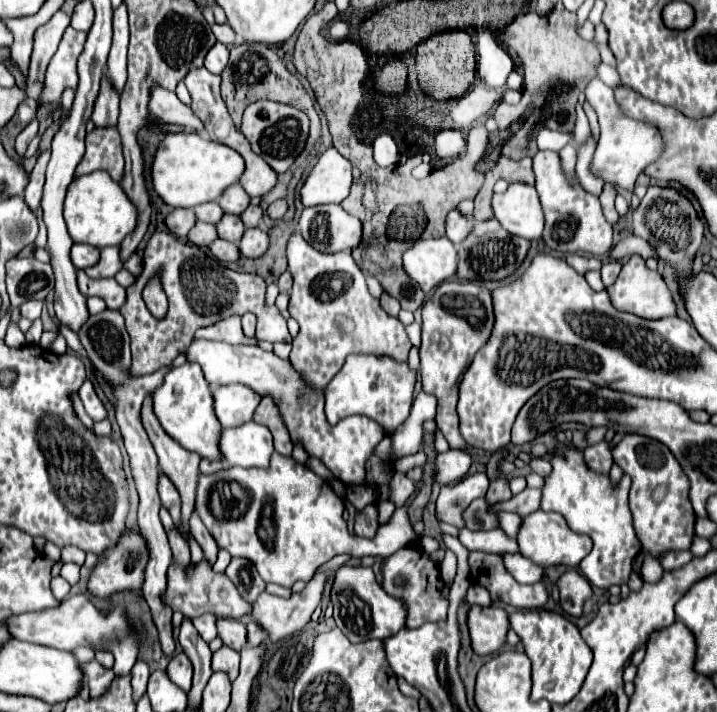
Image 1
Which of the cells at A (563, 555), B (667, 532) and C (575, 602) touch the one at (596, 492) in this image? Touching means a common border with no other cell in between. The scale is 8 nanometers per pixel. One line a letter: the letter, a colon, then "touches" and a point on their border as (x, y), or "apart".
A: touches (572, 531)
B: touches (631, 511)
C: touches (585, 577)

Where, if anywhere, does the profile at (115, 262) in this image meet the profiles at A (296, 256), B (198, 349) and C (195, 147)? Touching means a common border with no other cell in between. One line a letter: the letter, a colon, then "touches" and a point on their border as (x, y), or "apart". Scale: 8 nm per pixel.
A: apart
B: apart
C: apart

